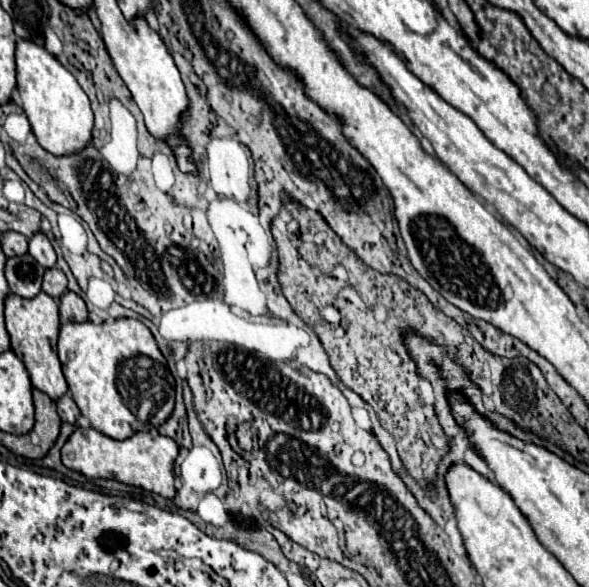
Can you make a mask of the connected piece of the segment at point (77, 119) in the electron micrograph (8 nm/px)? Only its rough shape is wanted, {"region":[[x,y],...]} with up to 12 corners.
{"region":[[17,42],[17,92],[43,150],[87,148],[93,110],[43,46]]}

